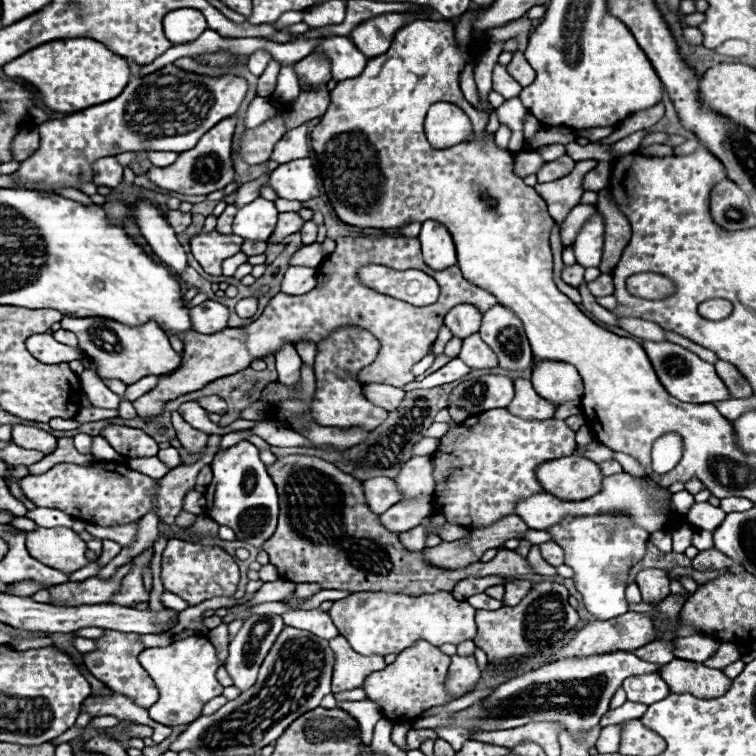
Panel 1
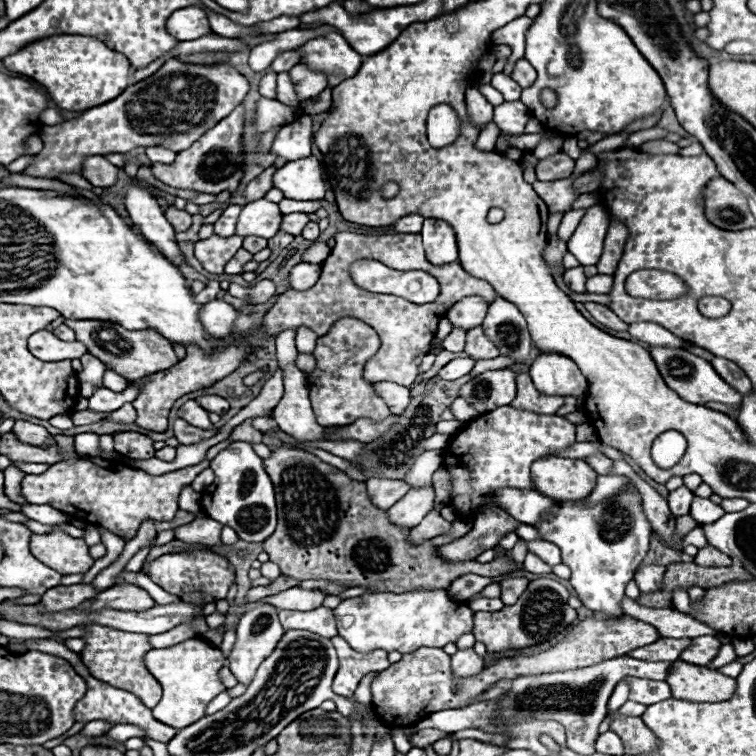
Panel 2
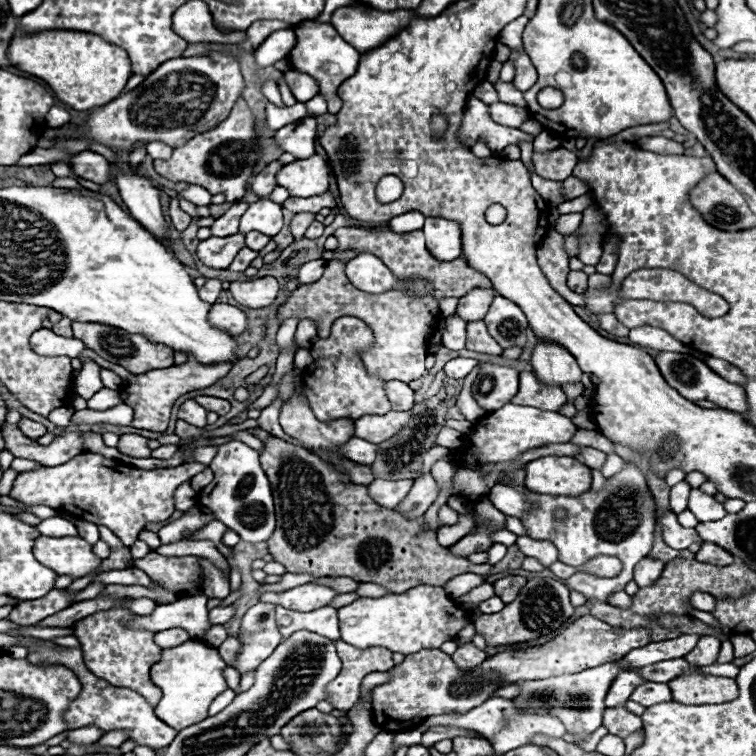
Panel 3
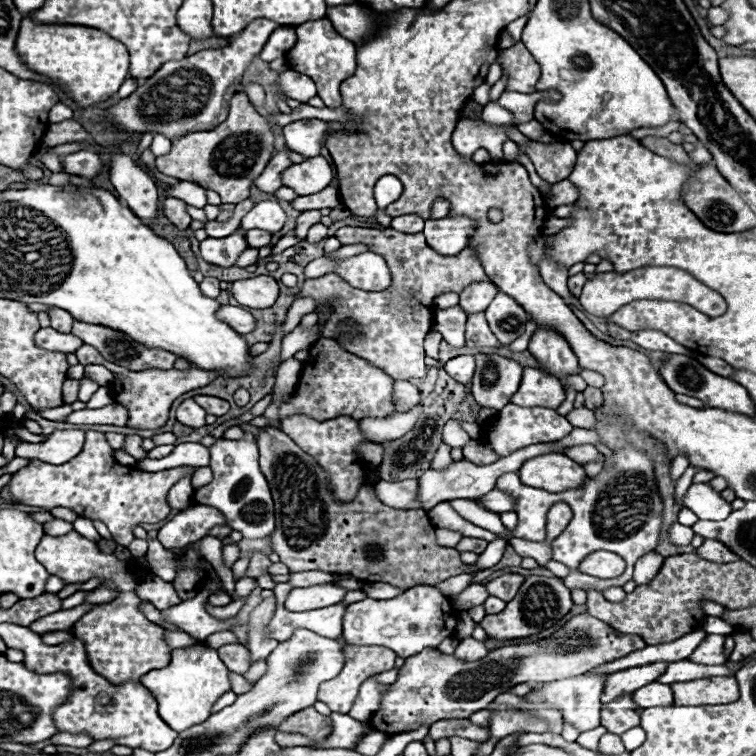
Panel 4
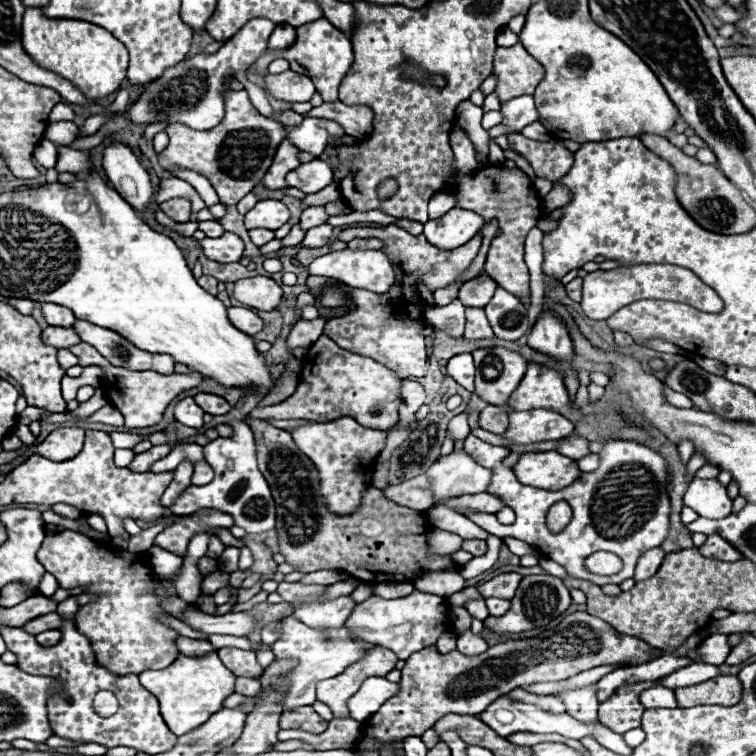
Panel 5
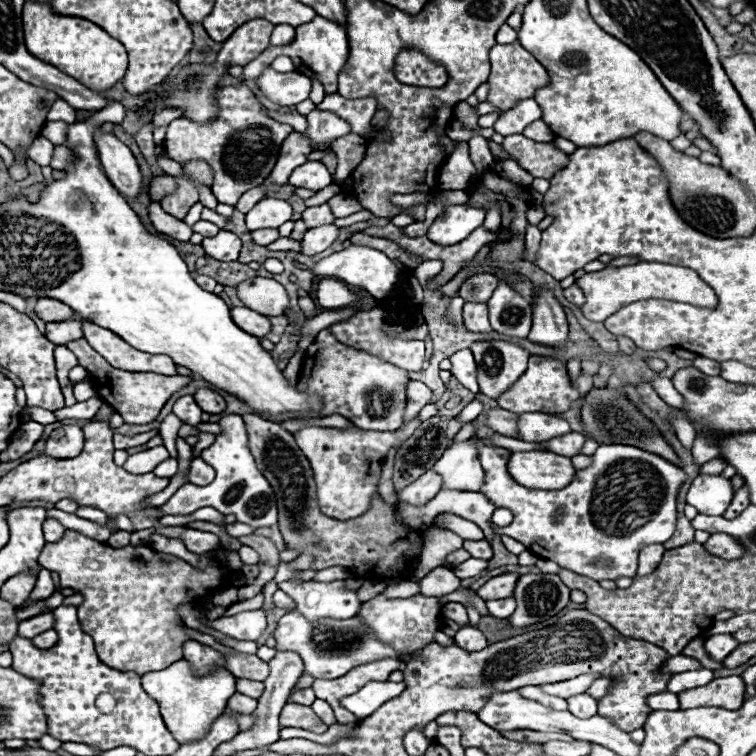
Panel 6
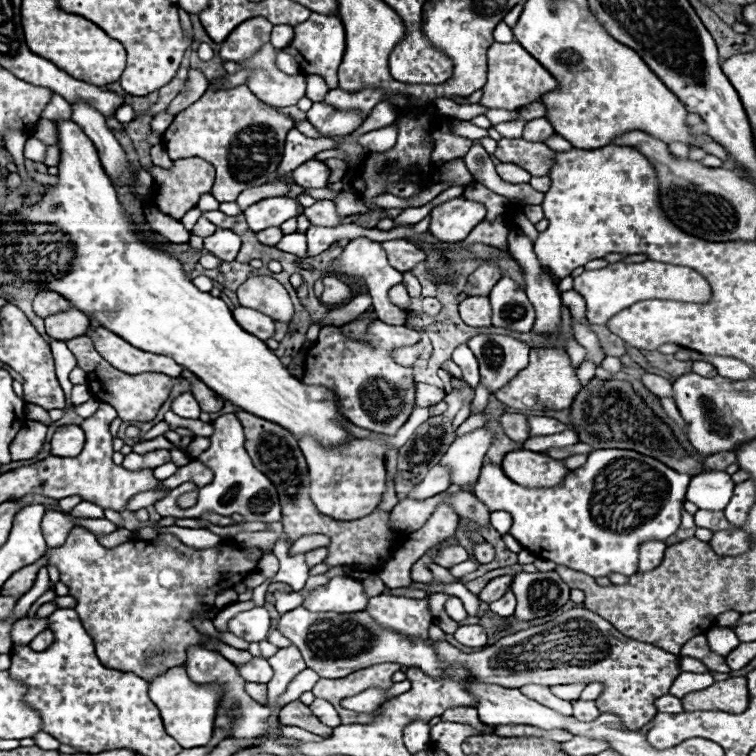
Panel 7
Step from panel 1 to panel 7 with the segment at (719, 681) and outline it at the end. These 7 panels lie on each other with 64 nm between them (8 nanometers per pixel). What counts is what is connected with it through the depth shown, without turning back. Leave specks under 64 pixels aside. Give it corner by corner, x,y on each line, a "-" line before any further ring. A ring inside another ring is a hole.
728,678
704,690
690,692
682,698
682,706
684,710
726,710
738,714
748,706
746,678

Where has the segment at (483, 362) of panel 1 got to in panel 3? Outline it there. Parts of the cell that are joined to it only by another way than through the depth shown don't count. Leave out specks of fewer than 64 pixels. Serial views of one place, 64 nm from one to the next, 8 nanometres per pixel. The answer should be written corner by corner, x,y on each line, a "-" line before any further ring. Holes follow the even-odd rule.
480,320
480,322
470,322
470,324
468,324
466,350
490,354
490,356
500,356
500,354
502,354
502,348
500,348
498,342
488,334
486,324
484,324
482,320

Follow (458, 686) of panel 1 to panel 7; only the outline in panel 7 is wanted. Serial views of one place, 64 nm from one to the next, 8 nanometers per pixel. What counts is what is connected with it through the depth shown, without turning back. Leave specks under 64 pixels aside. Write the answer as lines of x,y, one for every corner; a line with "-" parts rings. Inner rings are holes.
470,624
470,626
460,626
454,634
454,638
468,648
482,648
486,646
486,630
478,624

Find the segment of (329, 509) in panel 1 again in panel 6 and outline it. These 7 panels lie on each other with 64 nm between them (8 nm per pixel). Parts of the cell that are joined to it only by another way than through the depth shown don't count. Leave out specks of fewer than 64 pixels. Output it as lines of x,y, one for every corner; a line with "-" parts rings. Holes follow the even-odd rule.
244,414
242,418
248,428
250,450
256,458
258,470
266,476
276,494
278,528
286,542
286,550
298,550
298,556
312,554
314,562
310,570
344,566
350,568
350,572
356,576
378,580
392,568
400,566
400,570
408,570
410,564
420,556
422,532
398,522
398,506
386,504
380,494
374,494
370,510
358,518
334,520
322,514
310,462
296,446
292,434
286,432
280,424
268,422
256,414

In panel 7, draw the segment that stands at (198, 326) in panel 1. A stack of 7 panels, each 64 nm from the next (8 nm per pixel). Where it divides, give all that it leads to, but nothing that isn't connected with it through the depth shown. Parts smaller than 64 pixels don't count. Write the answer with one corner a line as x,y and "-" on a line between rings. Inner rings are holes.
238,306
232,310
234,314
234,320
250,334
266,340
266,338
272,338
274,334
274,320
258,310
252,310
252,308
244,308
244,306

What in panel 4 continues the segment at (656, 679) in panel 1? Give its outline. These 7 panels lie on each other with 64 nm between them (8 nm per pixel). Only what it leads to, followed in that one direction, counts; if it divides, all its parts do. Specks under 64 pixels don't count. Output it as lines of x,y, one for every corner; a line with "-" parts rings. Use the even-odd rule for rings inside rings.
650,682
642,688
638,688
632,694
632,700
642,706
642,708
652,708
652,706
670,706
674,704
672,690
670,686
662,686
660,682

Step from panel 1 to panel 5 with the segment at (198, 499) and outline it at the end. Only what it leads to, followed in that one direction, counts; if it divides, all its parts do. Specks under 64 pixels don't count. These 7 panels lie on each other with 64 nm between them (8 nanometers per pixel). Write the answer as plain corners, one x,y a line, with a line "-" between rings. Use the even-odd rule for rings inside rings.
182,462
176,470
174,470
174,482
166,488
164,496
162,496
162,504
164,506
172,506
176,502
176,498
190,486
190,478
192,478
194,466
190,462

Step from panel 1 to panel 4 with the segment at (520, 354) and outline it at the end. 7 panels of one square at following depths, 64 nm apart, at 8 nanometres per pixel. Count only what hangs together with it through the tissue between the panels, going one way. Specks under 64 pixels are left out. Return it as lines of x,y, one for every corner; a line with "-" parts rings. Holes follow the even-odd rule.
498,292
484,314
490,324
490,330
500,340
500,344
510,344
524,334
528,314
516,300
506,294

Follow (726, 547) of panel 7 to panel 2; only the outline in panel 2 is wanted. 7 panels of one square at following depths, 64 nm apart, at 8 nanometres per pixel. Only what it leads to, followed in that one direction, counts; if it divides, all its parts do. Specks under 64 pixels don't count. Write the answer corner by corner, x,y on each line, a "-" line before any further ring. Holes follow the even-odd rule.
706,546
706,548
700,548
700,552
694,556
694,562
700,566
714,566
716,568
716,566
730,566
732,558
722,554
714,546

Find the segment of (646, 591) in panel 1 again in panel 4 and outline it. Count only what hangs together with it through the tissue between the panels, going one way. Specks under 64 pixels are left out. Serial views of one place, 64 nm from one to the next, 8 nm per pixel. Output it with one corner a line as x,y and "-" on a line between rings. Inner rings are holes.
656,552
646,554
634,566
634,582
636,584
648,584
660,572
662,564
664,564
664,558
660,554
656,554

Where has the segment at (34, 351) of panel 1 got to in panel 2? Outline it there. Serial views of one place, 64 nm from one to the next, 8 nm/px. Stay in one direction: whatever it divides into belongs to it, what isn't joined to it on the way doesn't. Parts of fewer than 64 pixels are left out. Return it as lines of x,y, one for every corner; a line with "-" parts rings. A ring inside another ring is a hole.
40,330
28,338
28,350
44,360
44,362
58,362
58,360
74,360
86,354
86,346
82,342
64,342
56,338
48,330

